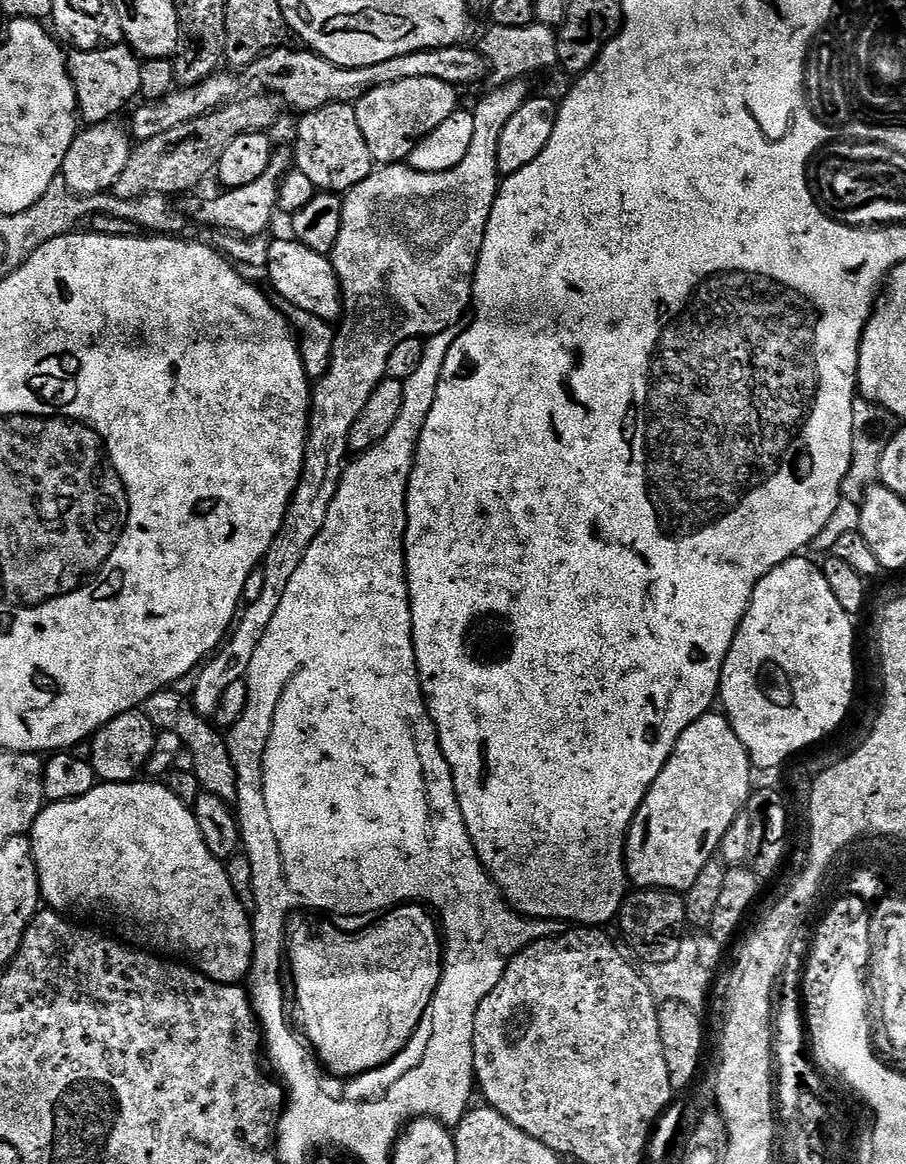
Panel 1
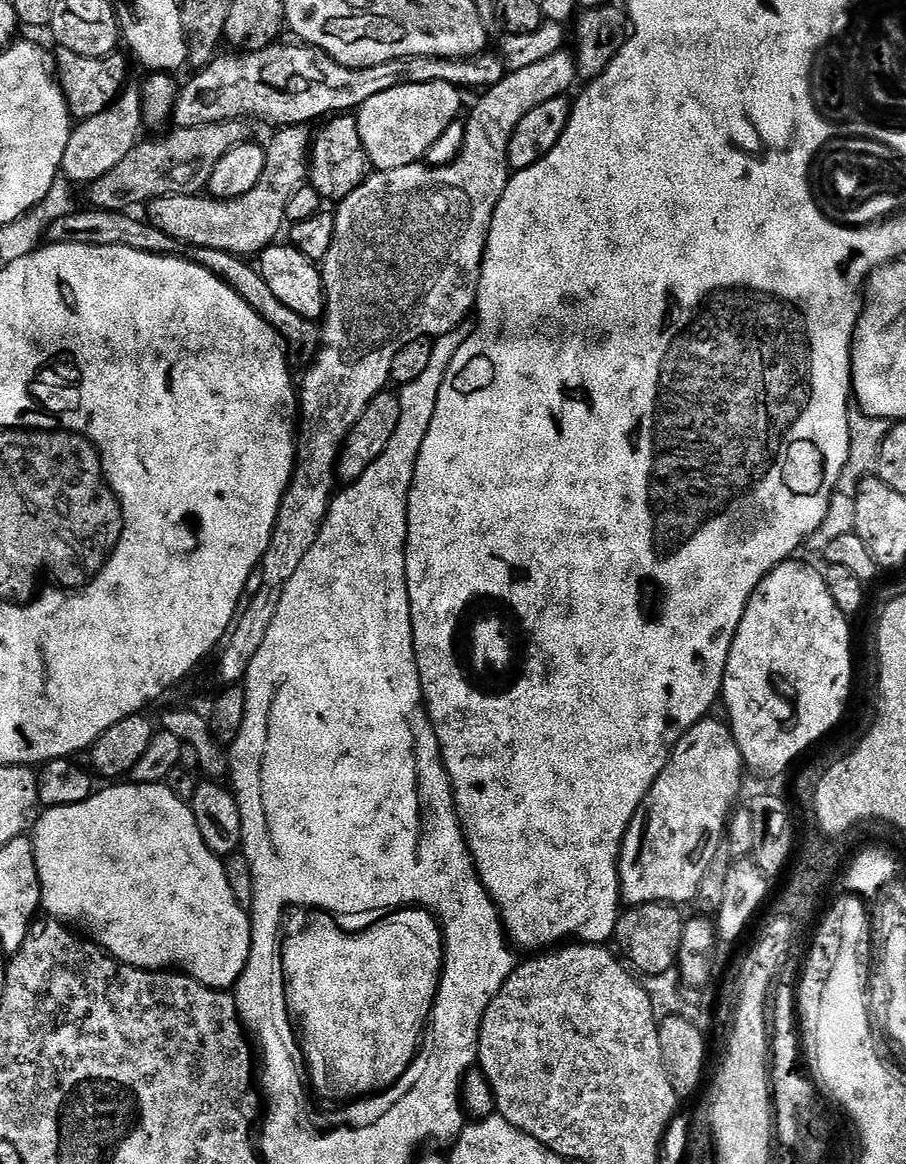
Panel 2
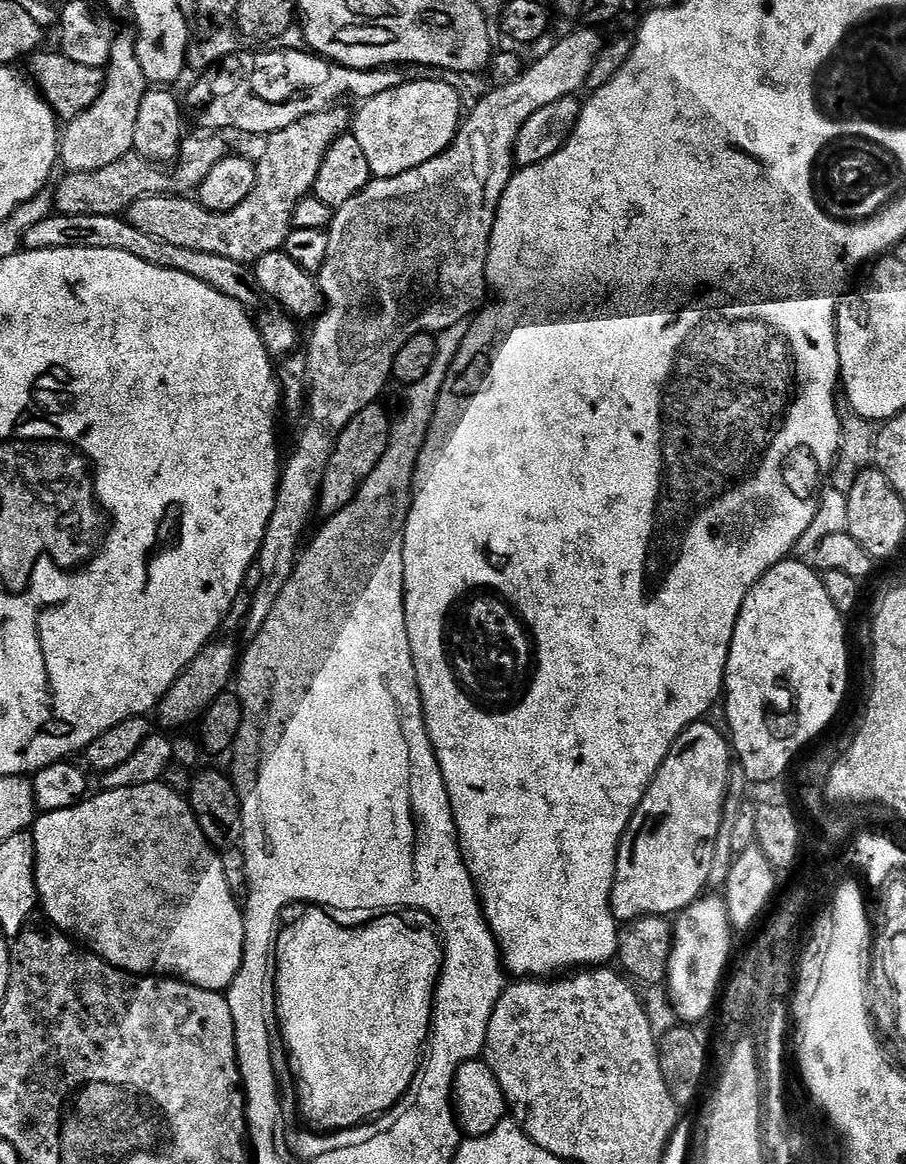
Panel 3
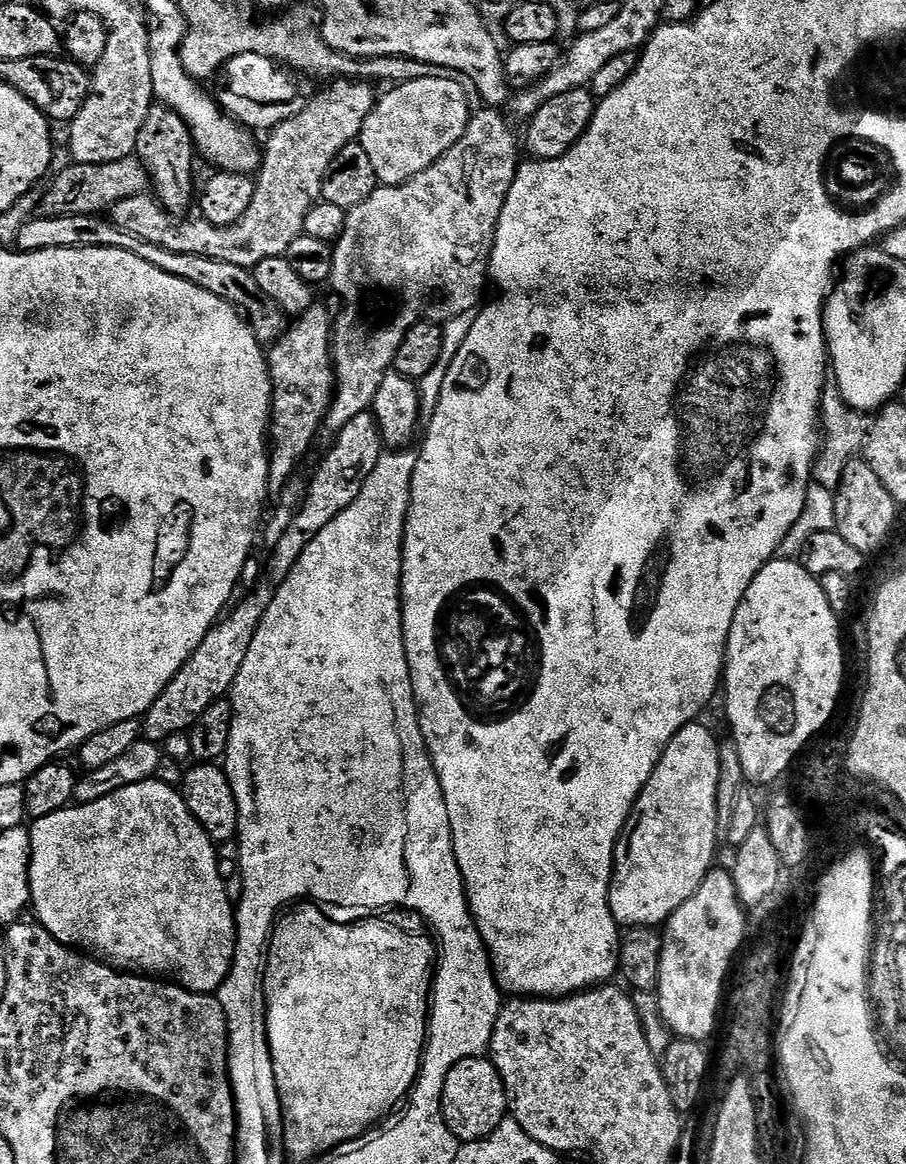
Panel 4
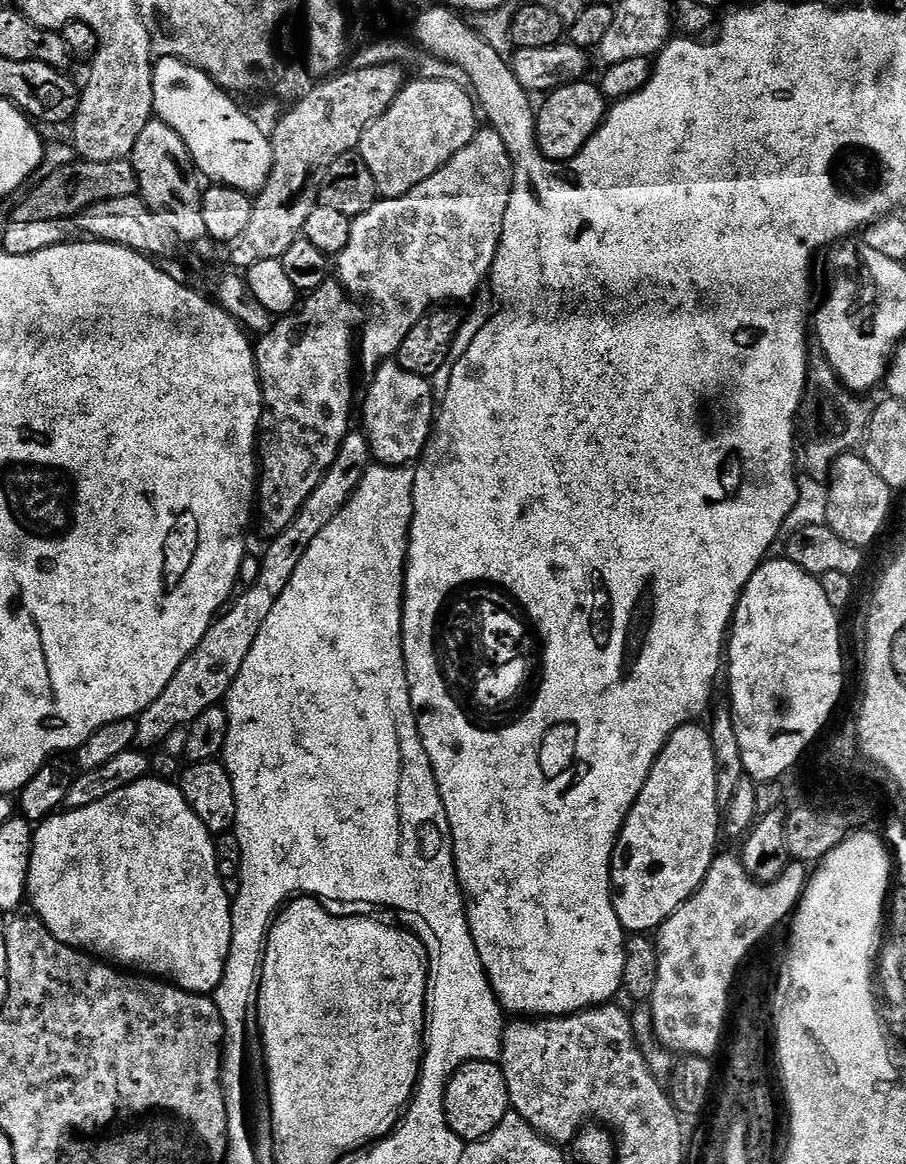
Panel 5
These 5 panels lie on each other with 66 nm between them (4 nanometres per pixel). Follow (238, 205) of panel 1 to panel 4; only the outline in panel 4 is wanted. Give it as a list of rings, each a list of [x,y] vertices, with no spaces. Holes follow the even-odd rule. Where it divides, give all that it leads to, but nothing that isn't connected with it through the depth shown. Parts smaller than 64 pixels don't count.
[[[337,79],[322,89],[324,91],[314,99],[310,98],[298,114],[271,129],[269,136],[272,137],[269,138],[268,145],[263,145],[262,159],[255,177],[254,202],[246,206],[246,214],[242,214],[238,222],[230,226],[214,226],[214,222],[199,214],[187,218],[174,216],[162,207],[155,195],[145,194],[122,198],[122,202],[114,205],[110,210],[112,224],[118,226],[118,230],[126,230],[126,234],[134,234],[134,238],[142,238],[142,242],[154,242],[154,246],[174,250],[174,254],[198,254],[198,258],[215,258],[217,262],[230,262],[233,266],[243,268],[255,269],[256,264],[266,258],[285,255],[290,244],[303,233],[306,214],[313,205],[319,203],[323,195],[324,179],[334,158],[346,145],[359,139],[362,126],[378,99],[373,88],[375,87],[369,81]]]

